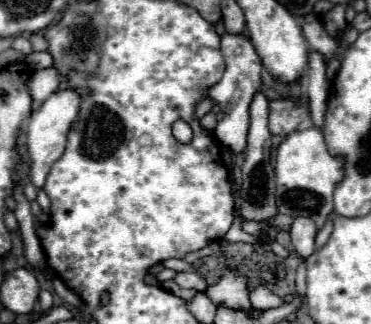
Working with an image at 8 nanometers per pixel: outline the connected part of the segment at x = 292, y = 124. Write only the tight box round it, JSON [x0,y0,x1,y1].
[269,99,309,135]

